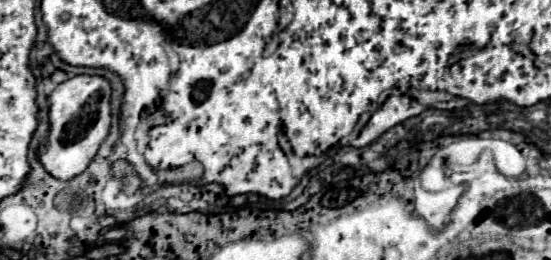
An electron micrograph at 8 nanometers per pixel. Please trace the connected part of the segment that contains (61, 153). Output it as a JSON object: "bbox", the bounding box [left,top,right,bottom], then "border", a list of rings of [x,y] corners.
{"bbox":[40,74,112,180],"border":[[[80,74],[74,78],[68,78],[66,82],[58,84],[50,100],[50,134],[48,142],[44,146],[44,152],[40,154],[42,166],[58,180],[72,180],[74,176],[82,174],[90,160],[96,156],[100,144],[110,132],[110,94],[112,86],[102,76],[90,76]]]}

